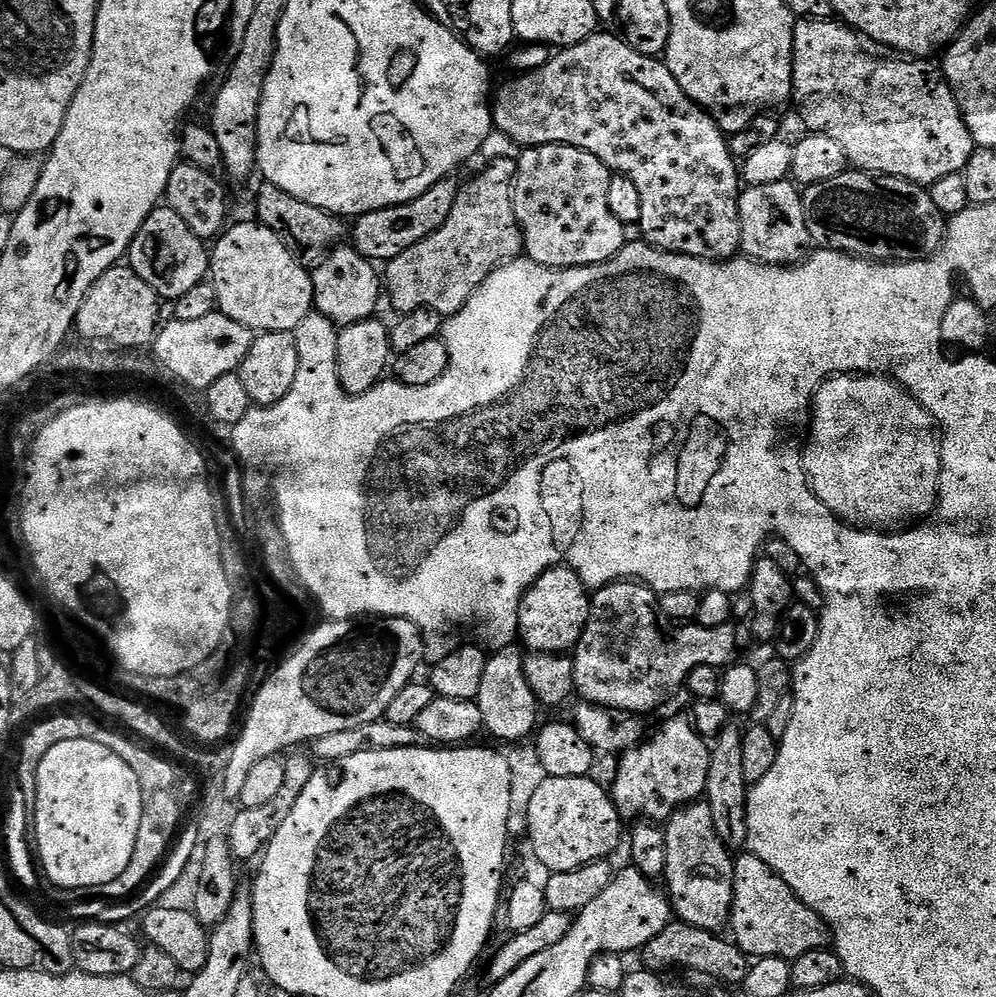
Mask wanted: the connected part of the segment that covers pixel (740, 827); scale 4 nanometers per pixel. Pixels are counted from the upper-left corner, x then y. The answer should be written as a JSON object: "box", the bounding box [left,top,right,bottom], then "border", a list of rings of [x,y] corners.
{"box":[704,716,750,850],"border":[[[730,716],[726,726],[713,741],[707,790],[704,795],[704,802],[710,806],[713,815],[715,833],[730,850],[743,849],[748,839],[750,785],[745,781],[744,766],[742,766],[744,726],[741,726],[739,720],[741,720],[739,717]]]}

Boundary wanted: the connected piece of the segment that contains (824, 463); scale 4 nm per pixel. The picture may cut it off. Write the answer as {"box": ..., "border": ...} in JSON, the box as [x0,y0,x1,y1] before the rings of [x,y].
{"box":[802,374,940,530],"border":[[[837,374],[835,376],[828,377],[819,388],[816,389],[815,396],[812,397],[812,406],[810,409],[810,427],[806,432],[806,443],[803,445],[802,451],[804,453],[804,473],[808,476],[808,484],[812,487],[812,493],[822,501],[826,507],[828,507],[835,516],[837,516],[841,521],[847,522],[853,526],[863,526],[868,530],[892,530],[895,524],[907,525],[909,522],[907,520],[912,520],[915,516],[927,517],[929,513],[935,509],[937,499],[940,494],[940,441],[938,439],[938,429],[933,421],[931,414],[929,414],[924,407],[922,407],[915,398],[909,394],[907,388],[903,388],[902,385],[897,384],[895,380],[882,376],[879,374]]]}

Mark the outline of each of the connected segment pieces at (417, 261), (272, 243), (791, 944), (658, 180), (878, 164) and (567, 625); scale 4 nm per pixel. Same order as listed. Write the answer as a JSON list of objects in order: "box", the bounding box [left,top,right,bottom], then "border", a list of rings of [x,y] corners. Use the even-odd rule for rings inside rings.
[{"box":[382,160,524,318],"border":[[[515,160],[491,161],[473,180],[468,180],[459,185],[454,206],[446,222],[430,238],[422,238],[410,250],[402,250],[398,258],[387,261],[383,269],[382,280],[386,285],[386,296],[392,299],[392,304],[397,308],[397,313],[413,312],[419,308],[434,310],[442,318],[455,316],[458,310],[490,278],[494,269],[510,263],[512,260],[521,259],[524,252],[524,235],[520,233],[518,218],[514,214],[512,201],[512,187],[516,181]]]},{"box":[210,223,314,334],"border":[[[233,223],[211,245],[210,284],[212,280],[216,300],[220,303],[217,304],[219,311],[256,334],[295,333],[302,318],[314,311],[309,269],[294,259],[278,234],[271,232],[265,224],[251,223]]]},{"box":[730,854,830,962],"border":[[[751,854],[737,855],[734,860],[734,896],[730,936],[749,958],[781,956],[783,960],[789,962],[796,960],[802,954],[810,954],[819,948],[828,948],[830,944],[828,923],[814,910],[810,910],[810,906],[806,906],[806,902],[802,902],[798,894],[794,894],[794,890],[790,890],[786,882],[782,882],[780,875],[770,870],[766,862],[762,862],[762,858]]]},{"box":[495,30,742,260],"border":[[[597,30],[582,42],[549,55],[542,66],[520,72],[517,77],[495,89],[495,131],[508,135],[524,148],[565,144],[586,150],[613,173],[631,178],[638,186],[638,198],[642,198],[638,231],[644,235],[641,237],[645,244],[703,260],[731,260],[741,251],[742,172],[728,149],[729,137],[716,125],[715,118],[678,86],[663,59],[638,54],[619,35]]]},{"box":[792,18,977,186],"border":[[[836,18],[827,20],[805,20],[797,19],[794,30],[794,50],[792,51],[792,100],[796,108],[800,111],[800,116],[804,119],[804,124],[809,133],[817,132],[826,134],[826,138],[834,138],[846,150],[846,158],[853,169],[861,172],[870,172],[882,176],[897,176],[903,180],[909,180],[921,186],[931,186],[938,182],[938,178],[946,178],[946,174],[955,172],[963,173],[966,162],[970,162],[972,153],[976,151],[977,145],[970,134],[970,130],[964,121],[964,115],[960,113],[960,107],[956,101],[956,96],[952,92],[943,71],[936,68],[924,58],[892,58],[896,60],[883,60],[880,56],[871,56],[862,45],[862,37],[854,28]]]},{"box":[519,566,591,653],"border":[[[567,566],[547,568],[520,599],[519,643],[528,652],[571,653],[586,630],[591,605],[590,589],[584,585],[578,572]]]}]

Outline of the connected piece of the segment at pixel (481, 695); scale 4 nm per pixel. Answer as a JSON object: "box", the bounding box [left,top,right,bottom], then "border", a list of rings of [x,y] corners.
{"box":[475,646,538,740],"border":[[[500,646],[497,649],[496,653],[488,656],[486,674],[482,674],[482,690],[478,690],[475,702],[482,710],[486,732],[500,740],[522,740],[538,726],[536,695],[534,690],[530,690],[530,682],[526,682],[521,649],[516,646]]]}

